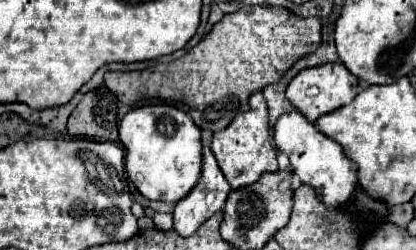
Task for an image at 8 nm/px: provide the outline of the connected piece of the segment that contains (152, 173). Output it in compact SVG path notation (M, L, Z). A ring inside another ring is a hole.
M150 104L130 110L120 122L120 142L126 150L128 178L148 200L178 202L198 182L202 168L200 128L180 108Z

